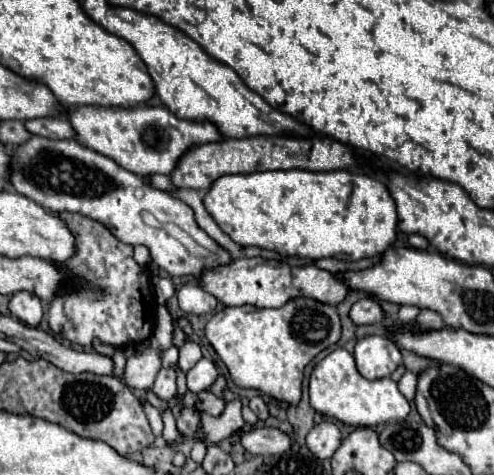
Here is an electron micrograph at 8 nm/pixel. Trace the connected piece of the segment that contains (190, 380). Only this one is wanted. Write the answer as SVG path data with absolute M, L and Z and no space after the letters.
M201 358L189 372L187 372L187 388L193 394L205 392L217 380L217 368L207 358Z

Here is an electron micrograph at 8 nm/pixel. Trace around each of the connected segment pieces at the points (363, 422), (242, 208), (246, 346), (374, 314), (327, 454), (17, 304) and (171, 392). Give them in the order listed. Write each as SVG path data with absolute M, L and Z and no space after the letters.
M335 348L317 362L309 376L309 402L323 416L329 416L347 426L367 428L385 424L389 420L403 420L411 410L407 398L397 390L397 382L391 378L381 378L375 382L365 380L357 372L355 360L345 348Z
M265 170L251 174L223 174L205 192L203 204L217 226L239 246L259 246L285 256L357 262L361 258L375 258L387 250L397 236L395 202L391 194L387 194L387 186L357 170Z
M291 298L281 308L223 308L207 322L205 336L239 388L255 388L287 404L297 404L303 368L339 340L341 324L333 306L311 298Z
M365 296L361 300L357 300L351 310L349 310L349 318L353 324L357 326L367 326L367 324L377 324L383 318L383 310L379 308L377 300L371 296Z
M323 420L321 424L313 426L313 430L307 434L307 446L311 446L311 452L317 458L331 458L341 446L341 432L337 424Z
M15 292L9 300L9 312L27 326L37 326L43 318L41 300L31 292Z
M161 368L159 380L155 380L155 384L153 384L153 392L161 400L169 400L171 396L175 396L175 370Z

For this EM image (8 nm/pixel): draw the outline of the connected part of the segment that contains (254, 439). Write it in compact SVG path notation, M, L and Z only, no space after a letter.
M255 428L241 436L241 444L253 456L279 456L291 448L295 438L291 434L281 432L279 428Z

